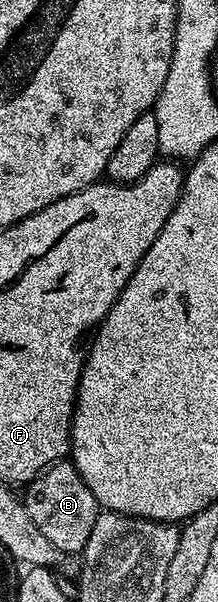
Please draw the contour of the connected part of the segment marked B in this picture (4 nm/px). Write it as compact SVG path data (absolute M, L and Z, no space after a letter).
M59 461L47 467L31 483L25 484L24 491L28 517L36 521L36 529L40 529L40 533L44 533L44 537L48 537L56 549L82 552L88 545L88 537L92 537L92 525L96 525L100 508L92 489L84 485L84 477L80 477L73 462Z

